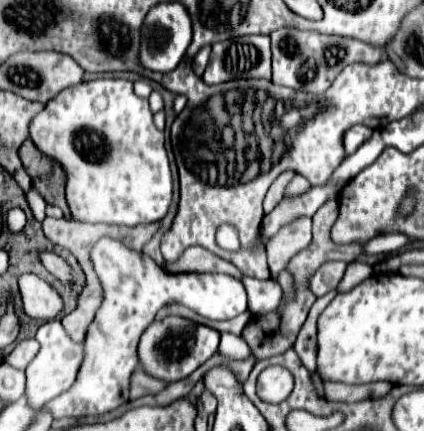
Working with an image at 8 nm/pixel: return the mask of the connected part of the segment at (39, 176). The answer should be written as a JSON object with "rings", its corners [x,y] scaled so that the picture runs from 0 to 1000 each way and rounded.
{"rings":[[[73,325],[54,329],[54,339],[45,343],[45,367],[50,367],[64,404],[78,418],[78,436],[92,441],[92,450],[116,473],[139,478],[153,492],[153,501],[163,501],[158,469],[153,469],[153,399],[149,399],[149,390],[130,371],[97,357]]]}

